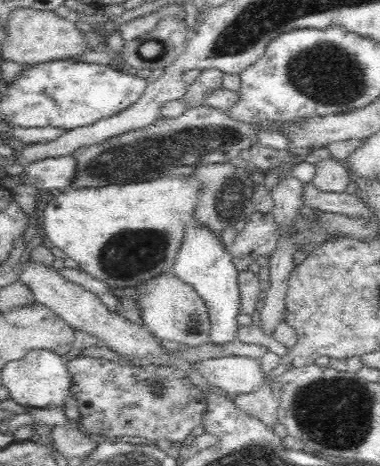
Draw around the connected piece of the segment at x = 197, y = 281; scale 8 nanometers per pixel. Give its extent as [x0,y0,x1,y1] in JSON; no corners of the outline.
[174,225,240,346]

